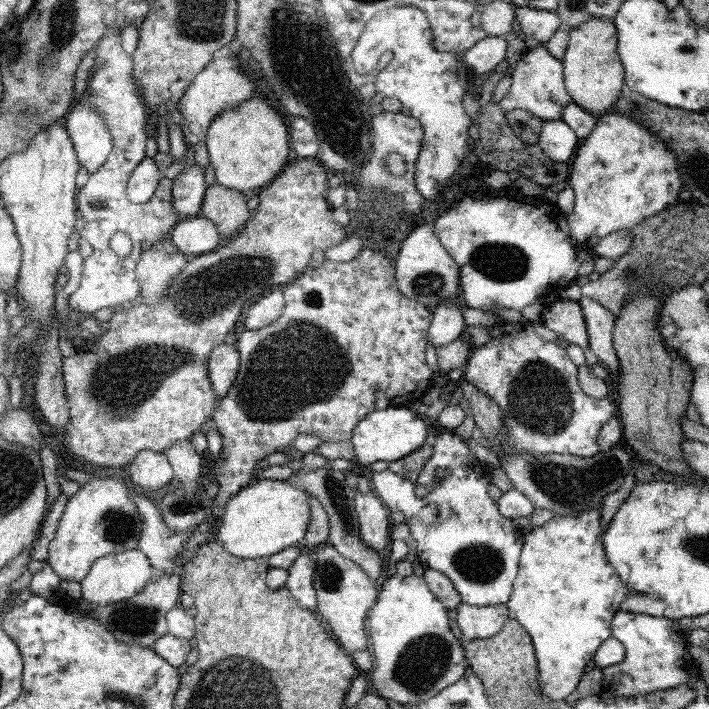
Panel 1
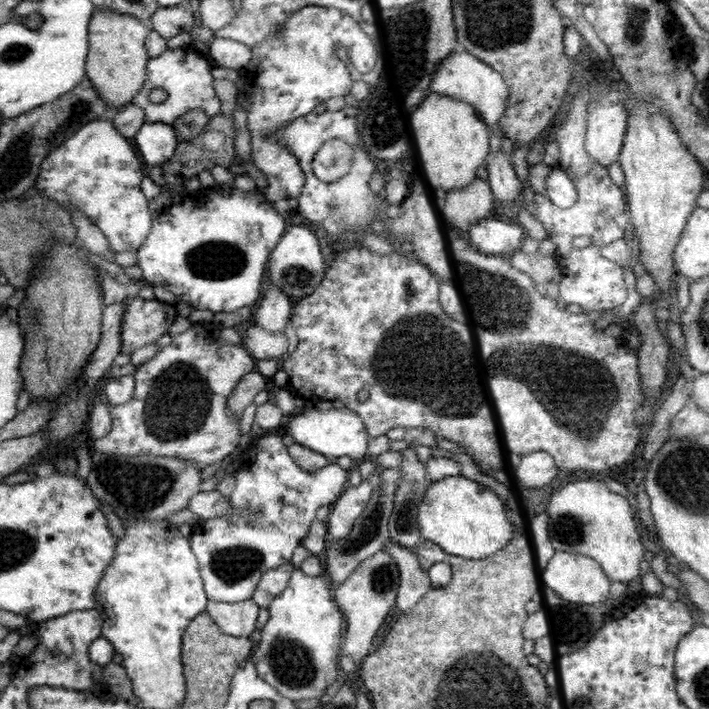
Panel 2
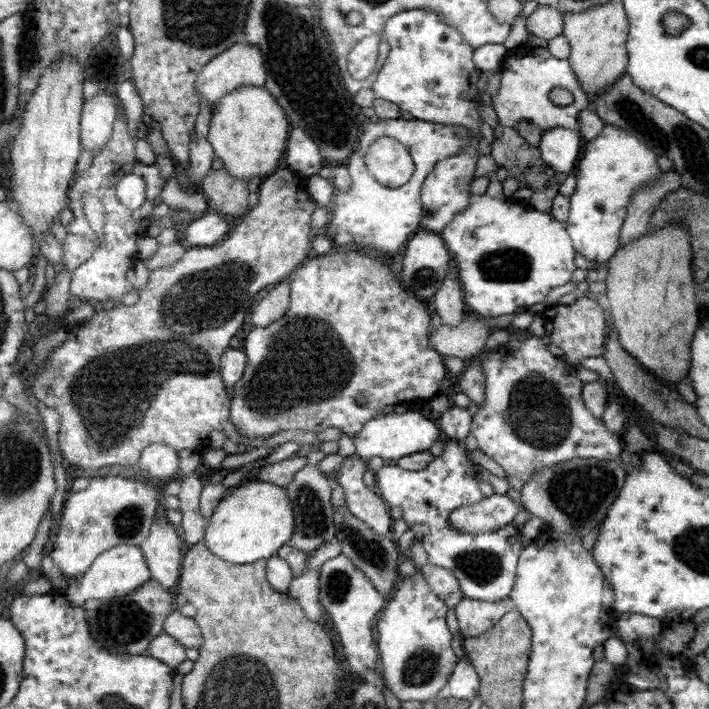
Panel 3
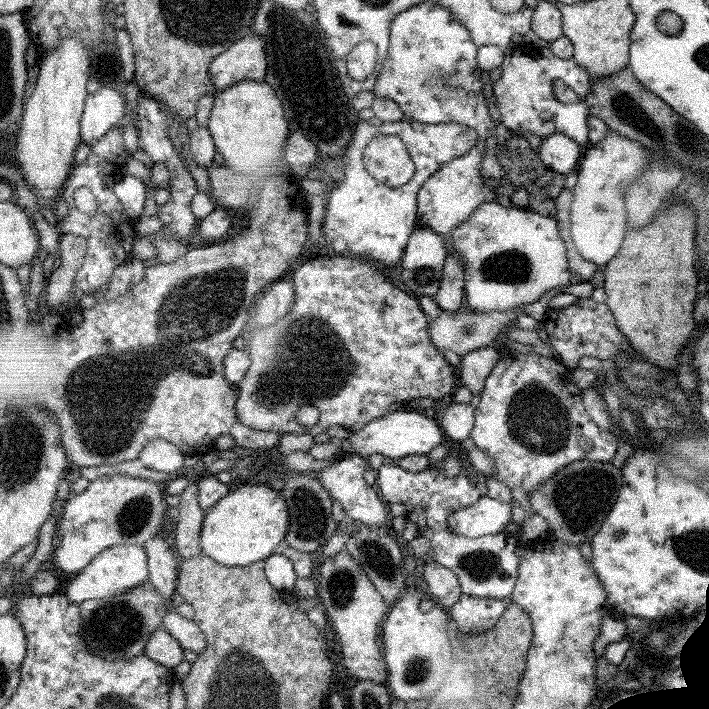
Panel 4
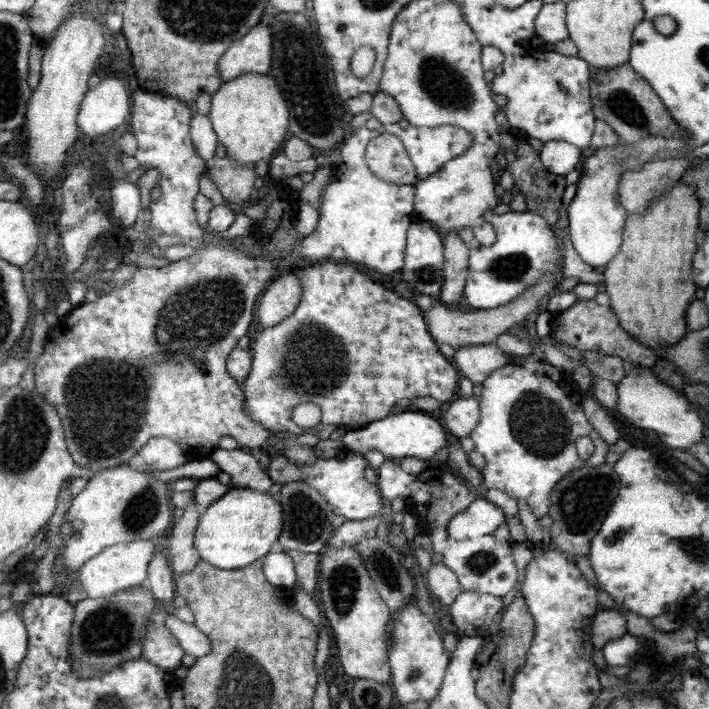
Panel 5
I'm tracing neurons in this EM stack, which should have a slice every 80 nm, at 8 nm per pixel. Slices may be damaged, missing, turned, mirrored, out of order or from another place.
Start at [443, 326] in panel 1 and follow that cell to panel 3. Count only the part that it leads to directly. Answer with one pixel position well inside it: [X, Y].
[448, 303]

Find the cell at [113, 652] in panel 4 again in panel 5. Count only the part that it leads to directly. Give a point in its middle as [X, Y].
[110, 632]

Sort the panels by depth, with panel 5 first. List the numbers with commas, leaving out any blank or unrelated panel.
5, 4, 3, 2, 1

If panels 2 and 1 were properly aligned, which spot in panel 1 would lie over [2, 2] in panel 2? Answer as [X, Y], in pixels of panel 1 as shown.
[708, 3]

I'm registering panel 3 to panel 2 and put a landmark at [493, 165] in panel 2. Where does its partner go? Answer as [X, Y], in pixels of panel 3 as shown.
[202, 162]

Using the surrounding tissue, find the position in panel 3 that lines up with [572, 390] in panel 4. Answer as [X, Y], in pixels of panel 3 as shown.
[572, 390]

